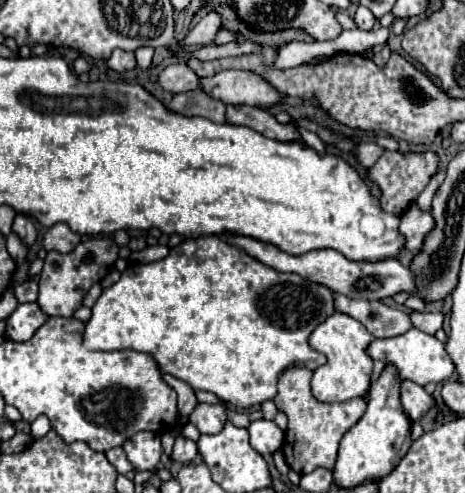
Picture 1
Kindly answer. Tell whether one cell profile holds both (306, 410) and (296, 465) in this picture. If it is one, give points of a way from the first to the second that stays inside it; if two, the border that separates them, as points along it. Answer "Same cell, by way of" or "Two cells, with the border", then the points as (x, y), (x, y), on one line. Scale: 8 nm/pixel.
Same cell, by way of (300, 438)

